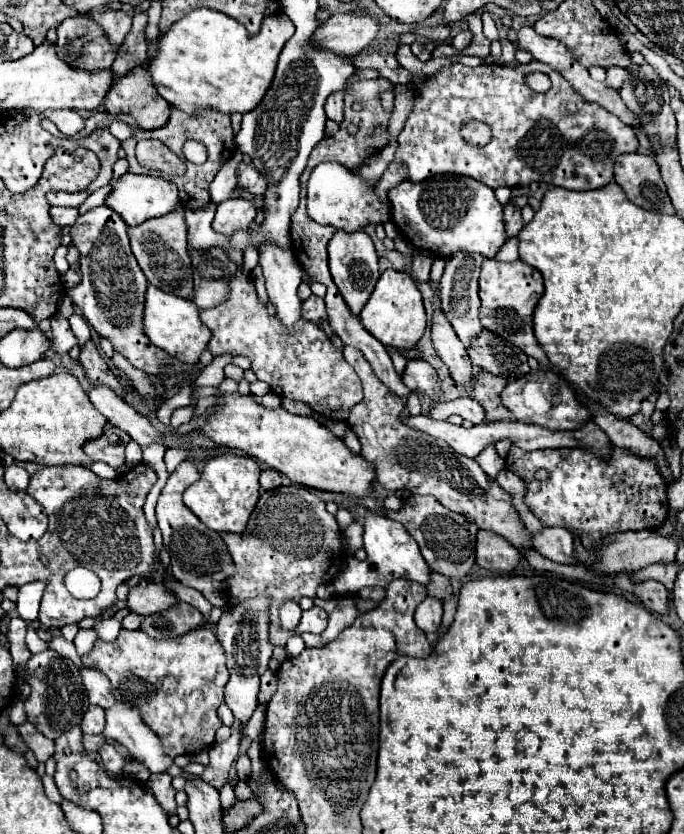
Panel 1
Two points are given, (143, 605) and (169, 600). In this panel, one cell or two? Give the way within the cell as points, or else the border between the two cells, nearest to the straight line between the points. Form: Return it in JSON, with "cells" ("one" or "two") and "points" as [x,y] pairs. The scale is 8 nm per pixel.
{"cells":"one","points":[[156,600]]}

